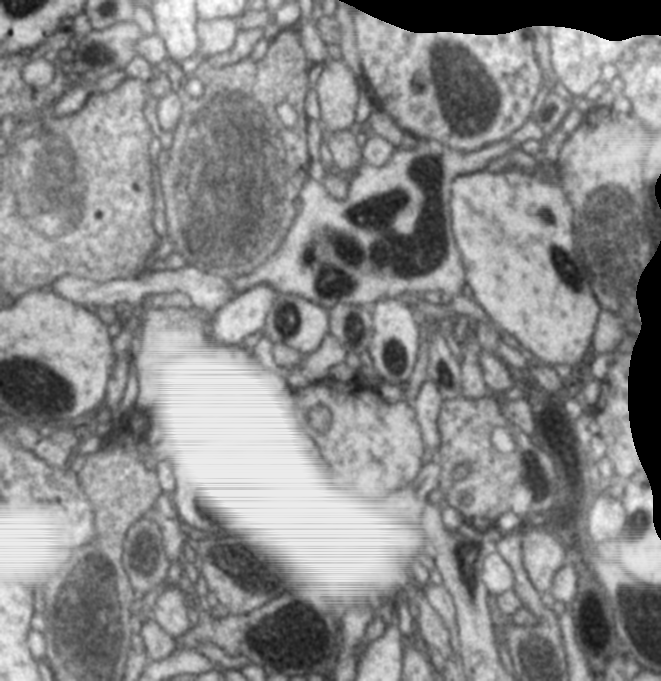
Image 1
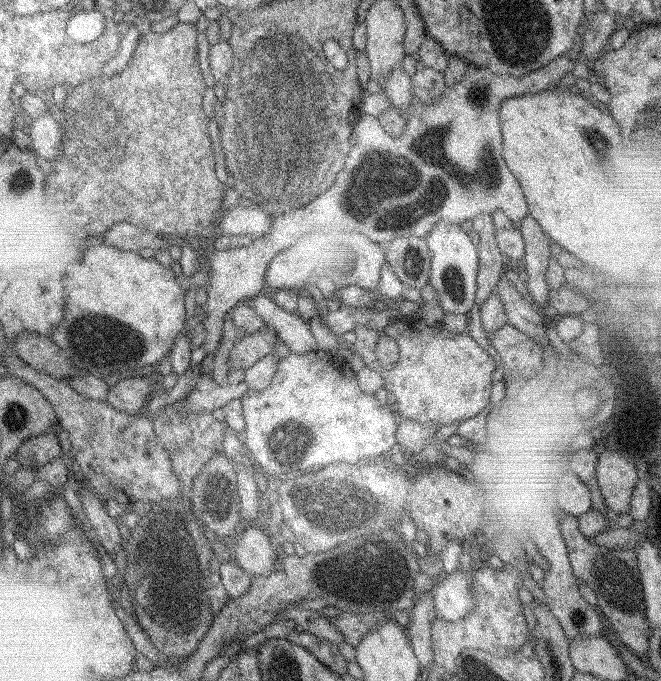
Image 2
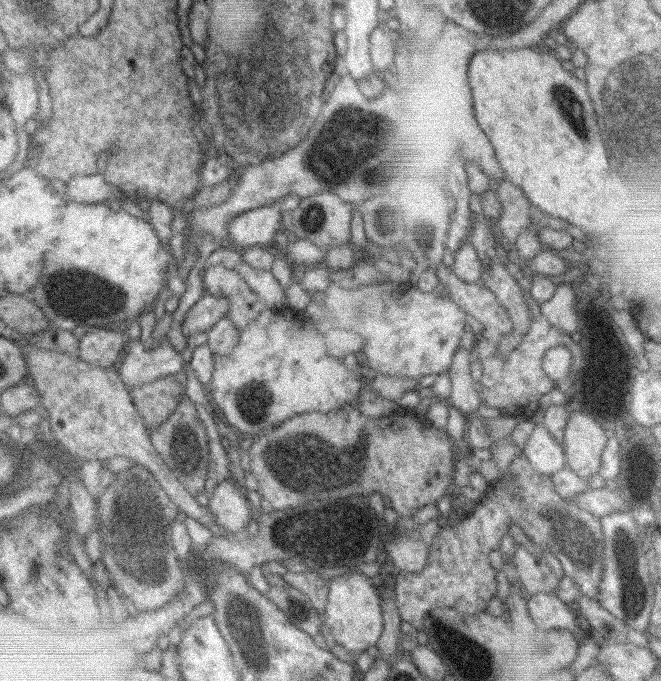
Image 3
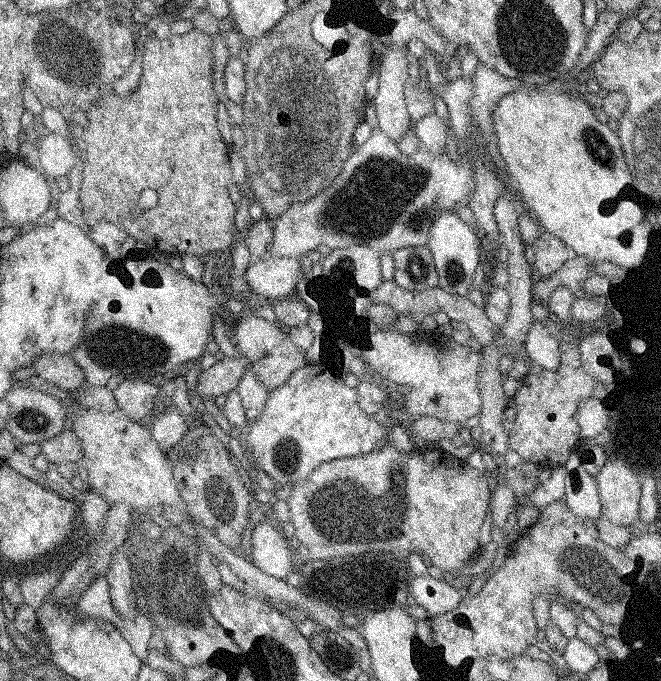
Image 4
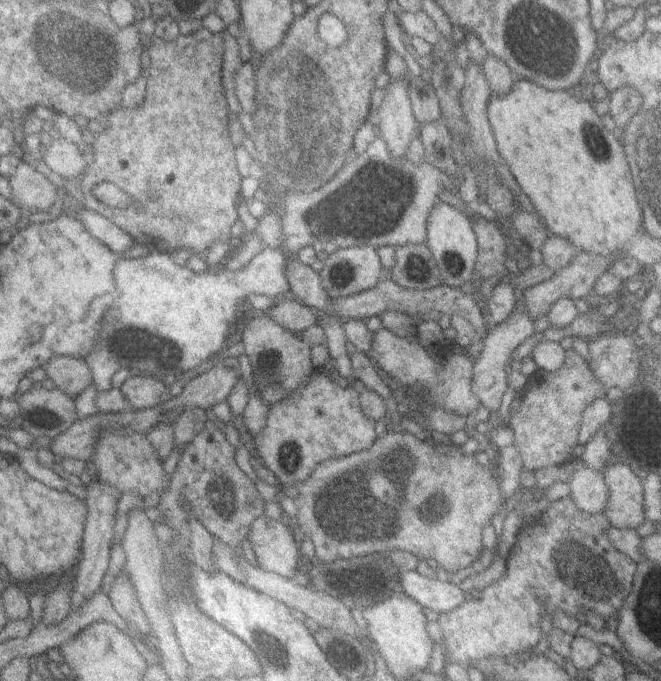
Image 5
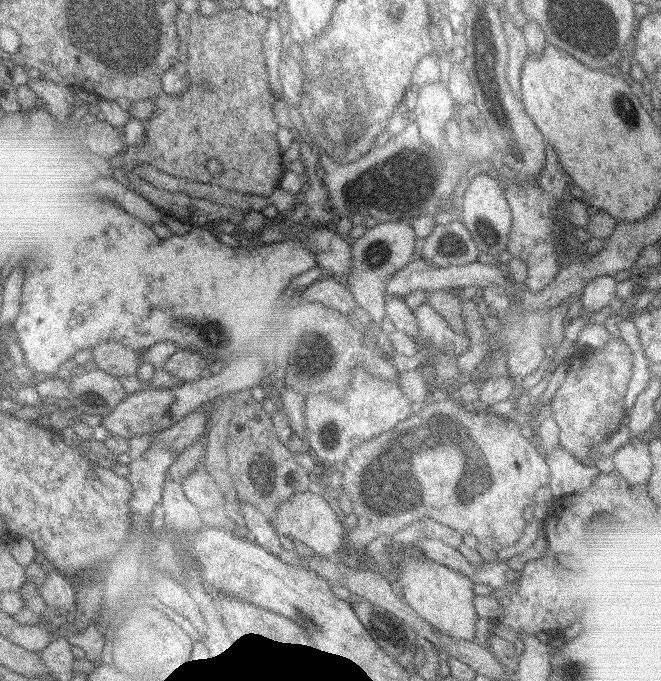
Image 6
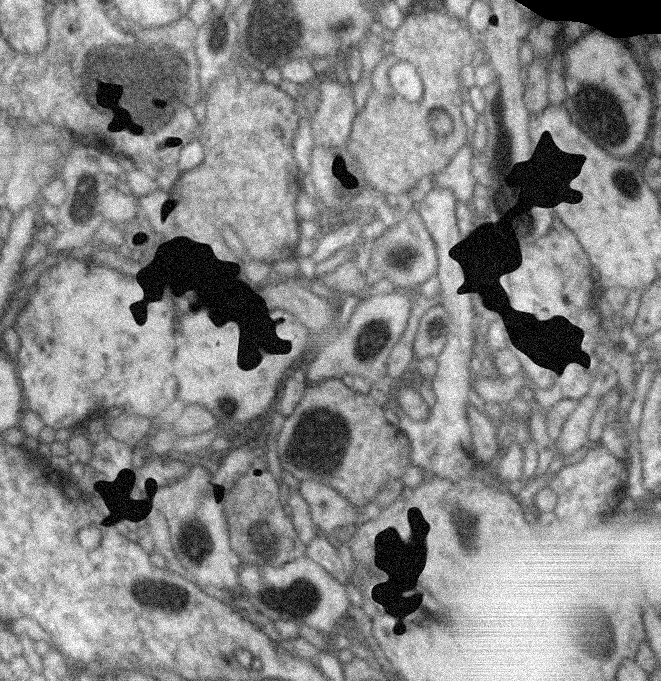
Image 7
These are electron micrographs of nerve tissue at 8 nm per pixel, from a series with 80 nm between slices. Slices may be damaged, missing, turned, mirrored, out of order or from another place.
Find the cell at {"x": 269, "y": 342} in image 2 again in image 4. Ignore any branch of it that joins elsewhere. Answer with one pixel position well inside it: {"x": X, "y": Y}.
{"x": 225, "y": 377}

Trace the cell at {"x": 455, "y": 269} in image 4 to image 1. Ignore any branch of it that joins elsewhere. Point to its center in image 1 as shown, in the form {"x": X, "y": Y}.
{"x": 394, "y": 344}

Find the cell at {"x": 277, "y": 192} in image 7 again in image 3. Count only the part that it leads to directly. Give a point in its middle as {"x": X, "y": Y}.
{"x": 125, "y": 92}

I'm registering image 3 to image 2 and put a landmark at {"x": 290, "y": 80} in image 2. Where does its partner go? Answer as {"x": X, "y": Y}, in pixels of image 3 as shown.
{"x": 261, "y": 34}

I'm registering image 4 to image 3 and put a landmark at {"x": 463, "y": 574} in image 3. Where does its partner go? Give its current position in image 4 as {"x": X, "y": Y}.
{"x": 498, "y": 619}

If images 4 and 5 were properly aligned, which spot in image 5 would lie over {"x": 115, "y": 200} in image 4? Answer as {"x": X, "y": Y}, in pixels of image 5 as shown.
{"x": 117, "y": 197}

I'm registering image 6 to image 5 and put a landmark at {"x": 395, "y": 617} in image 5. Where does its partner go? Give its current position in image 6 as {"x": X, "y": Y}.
{"x": 435, "y": 592}

